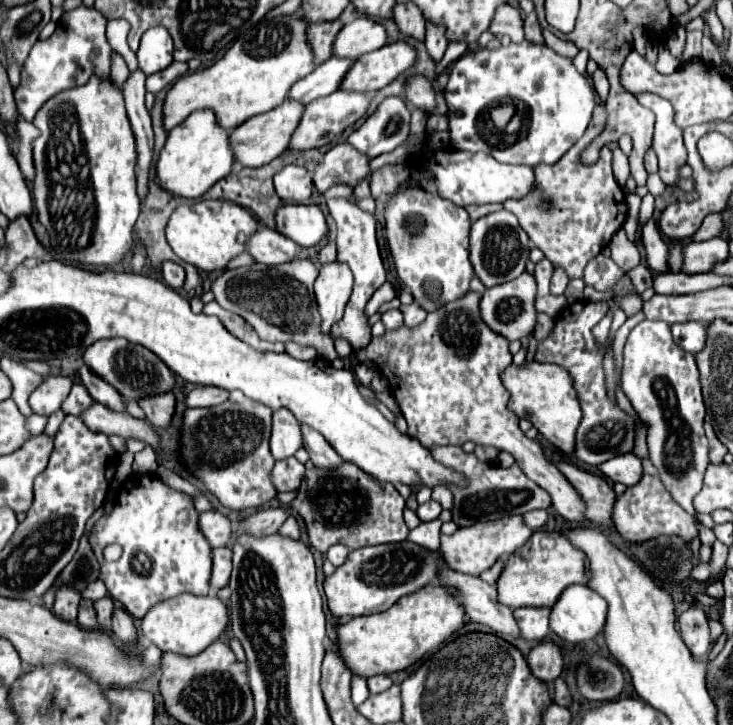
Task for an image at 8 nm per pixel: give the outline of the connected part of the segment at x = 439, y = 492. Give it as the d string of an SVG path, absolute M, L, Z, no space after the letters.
M437 486L432 490L432 499L438 501L443 509L451 510L453 508L453 494L444 486Z

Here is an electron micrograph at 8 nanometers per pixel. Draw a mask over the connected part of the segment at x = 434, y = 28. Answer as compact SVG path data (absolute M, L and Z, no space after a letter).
M425 24L427 32L425 32L425 46L429 50L429 54L439 62L445 54L447 48L447 40L445 40L445 30L441 28L441 24Z

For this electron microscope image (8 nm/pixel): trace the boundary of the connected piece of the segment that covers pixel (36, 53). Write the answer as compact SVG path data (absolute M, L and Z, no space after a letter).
M79 6L77 10L63 12L57 22L57 30L47 40L37 40L31 48L29 58L21 70L21 84L15 90L15 102L19 114L31 122L41 104L57 96L57 92L65 92L69 88L83 86L91 76L109 78L111 76L111 54L113 48L105 36L107 20L95 8Z

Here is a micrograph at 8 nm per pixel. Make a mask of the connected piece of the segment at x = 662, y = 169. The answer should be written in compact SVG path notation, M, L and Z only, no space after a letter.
M639 92L635 98L655 112L655 136L653 136L653 150L659 158L659 176L661 180L671 186L677 180L677 168L685 164L687 152L683 146L681 128L675 124L675 112L669 100L657 98L651 92Z

